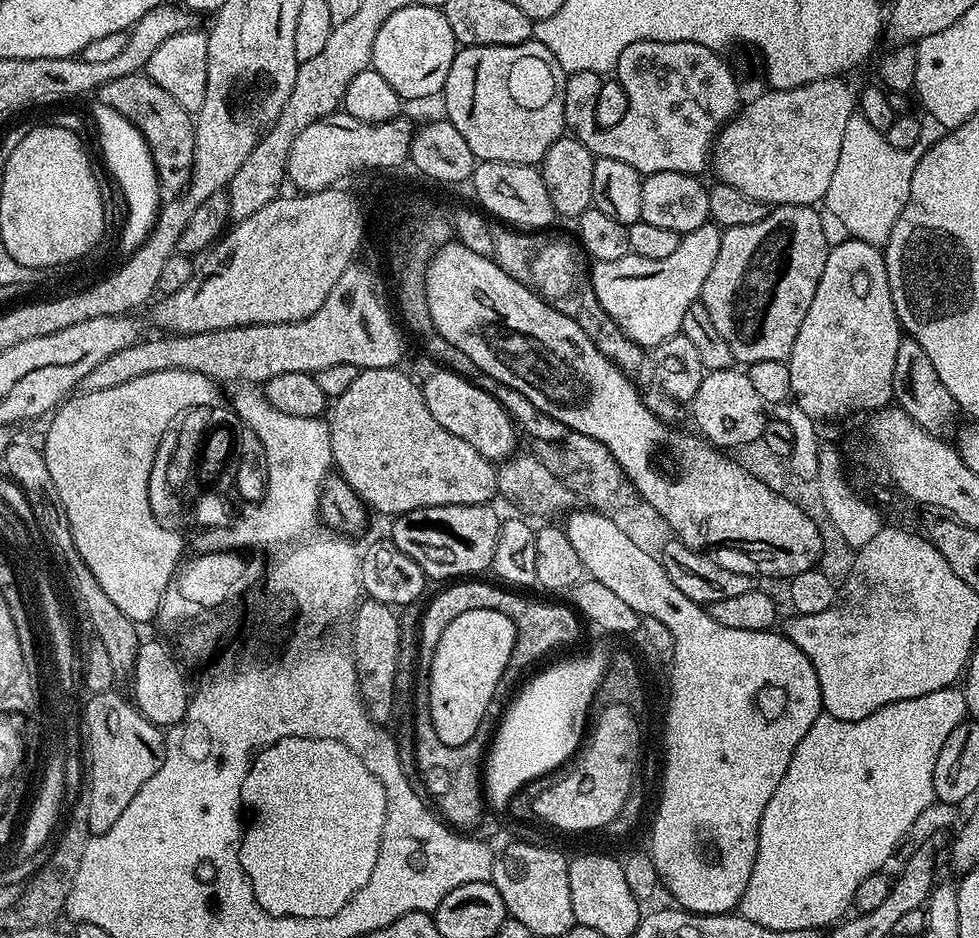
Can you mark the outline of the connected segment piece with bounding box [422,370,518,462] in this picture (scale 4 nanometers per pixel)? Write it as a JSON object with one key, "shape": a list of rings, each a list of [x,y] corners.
{"shape":[[[436,370],[422,380],[426,410],[434,414],[438,426],[442,430],[450,430],[454,438],[462,438],[462,442],[470,442],[482,458],[493,462],[503,462],[517,451],[517,429],[505,410],[496,401],[495,395],[487,387],[480,387],[465,376],[447,370]]]}

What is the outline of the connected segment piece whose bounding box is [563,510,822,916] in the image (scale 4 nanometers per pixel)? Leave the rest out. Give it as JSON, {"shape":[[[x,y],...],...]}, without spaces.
{"shape":[[[592,510],[583,511],[573,511],[568,516],[573,515],[569,518],[568,524],[563,525],[563,530],[568,535],[570,546],[574,546],[574,554],[578,554],[578,558],[582,558],[585,573],[591,579],[602,582],[602,586],[614,590],[614,594],[618,594],[618,598],[623,600],[628,600],[630,596],[628,593],[628,576],[644,576],[640,580],[640,585],[636,588],[634,607],[641,617],[653,616],[658,618],[658,622],[664,623],[670,629],[670,634],[674,638],[674,650],[670,657],[670,663],[672,663],[672,690],[670,690],[668,696],[672,701],[672,728],[668,728],[668,732],[672,732],[672,736],[668,736],[668,740],[672,740],[672,764],[668,764],[664,808],[658,809],[656,841],[650,845],[650,855],[660,875],[663,891],[668,891],[676,899],[673,901],[685,912],[697,912],[700,916],[713,916],[723,912],[735,913],[740,907],[740,899],[744,896],[746,886],[750,882],[750,874],[754,870],[754,858],[758,854],[758,830],[760,829],[760,819],[766,810],[766,802],[770,802],[774,790],[778,790],[778,782],[782,782],[782,774],[786,774],[786,770],[790,766],[790,758],[794,754],[798,742],[802,742],[802,738],[806,738],[806,730],[810,730],[810,726],[814,726],[814,722],[822,714],[818,674],[814,674],[814,666],[810,666],[810,658],[806,658],[806,654],[802,654],[802,650],[798,650],[798,646],[794,646],[794,642],[790,642],[787,635],[780,633],[779,636],[779,631],[730,630],[730,626],[718,626],[718,622],[714,622],[711,611],[705,605],[703,608],[698,601],[691,600],[664,573],[665,565],[659,559],[656,561],[651,556],[653,553],[649,549],[636,546],[626,534],[618,530],[618,526],[612,521],[611,515],[597,514]]]}

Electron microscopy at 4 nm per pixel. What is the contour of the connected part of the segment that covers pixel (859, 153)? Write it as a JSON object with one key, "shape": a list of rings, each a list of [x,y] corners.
{"shape":[[[853,112],[846,122],[837,169],[830,178],[830,188],[824,195],[823,205],[844,226],[847,235],[855,240],[882,248],[887,245],[898,214],[909,200],[914,170],[931,144],[943,140],[946,130],[938,118],[928,113],[917,123],[919,142],[910,148],[891,146],[887,135],[875,130],[862,113]]]}

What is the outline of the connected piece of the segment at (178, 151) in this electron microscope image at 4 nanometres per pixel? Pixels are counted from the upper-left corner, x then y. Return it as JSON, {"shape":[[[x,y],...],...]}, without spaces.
{"shape":[[[148,74],[114,78],[110,82],[106,82],[98,90],[98,100],[112,106],[119,114],[127,116],[129,122],[141,132],[142,138],[145,139],[146,146],[149,147],[149,152],[153,156],[159,187],[164,190],[169,188],[169,193],[172,194],[183,192],[188,186],[188,179],[192,177],[192,167],[194,166],[194,134],[196,133],[196,126],[193,113],[183,108],[164,89],[163,84],[154,82],[151,75]]]}

